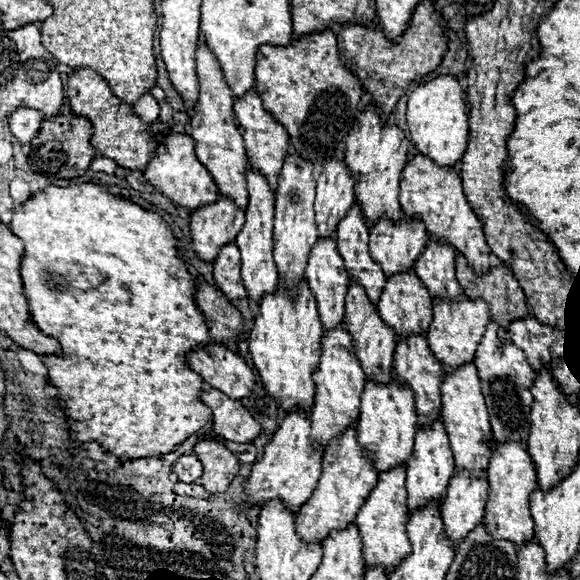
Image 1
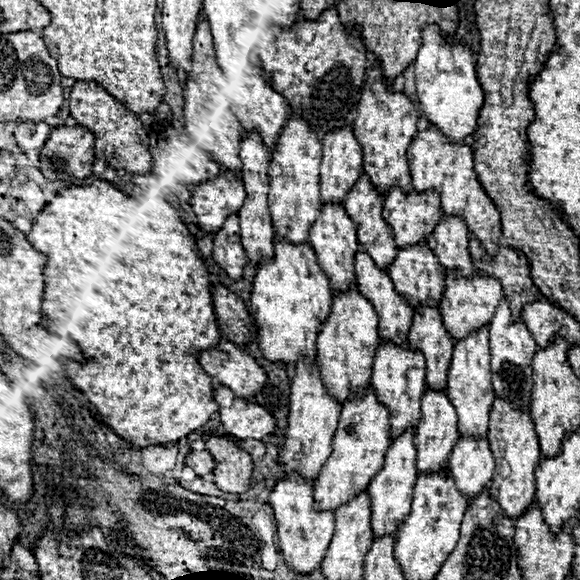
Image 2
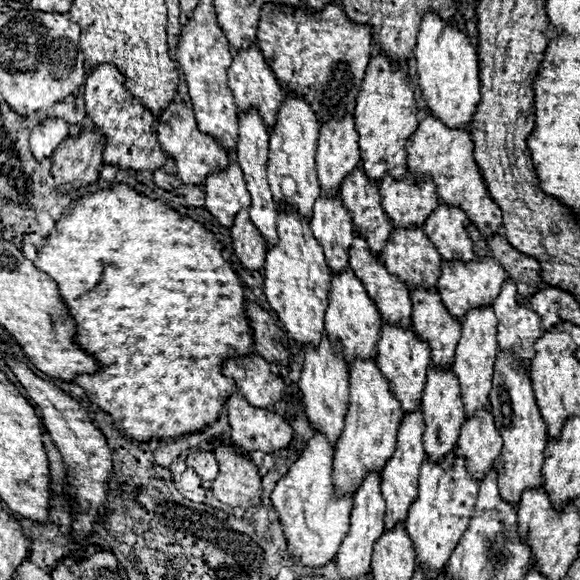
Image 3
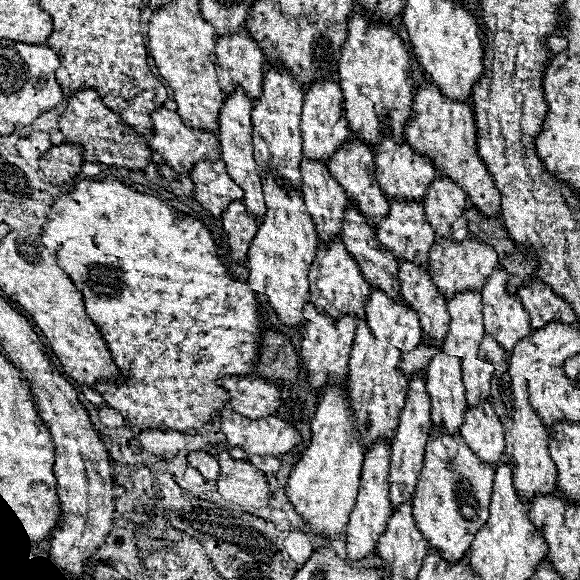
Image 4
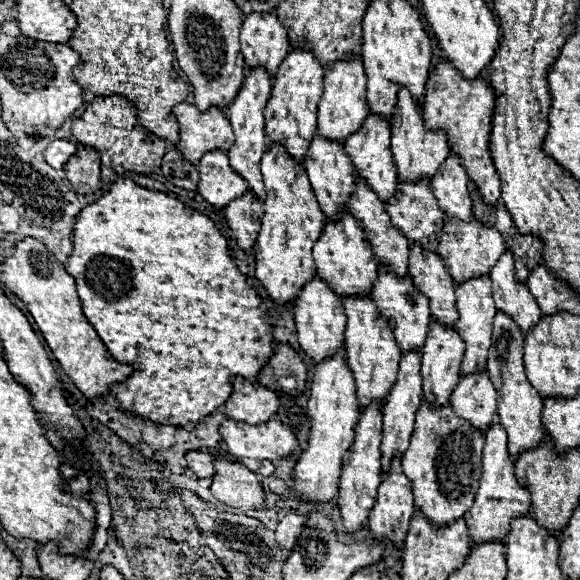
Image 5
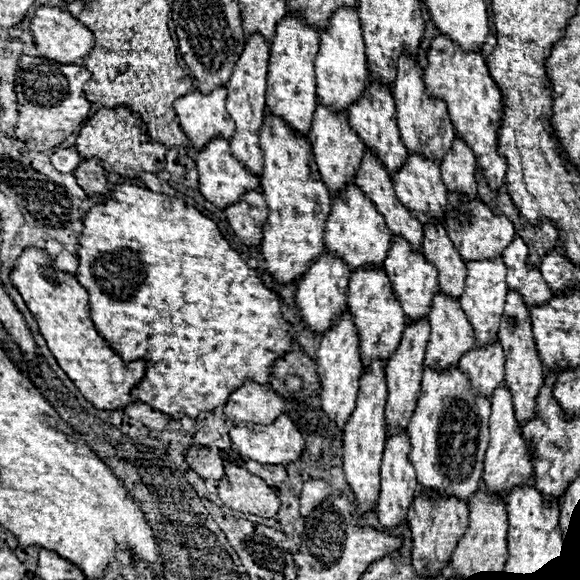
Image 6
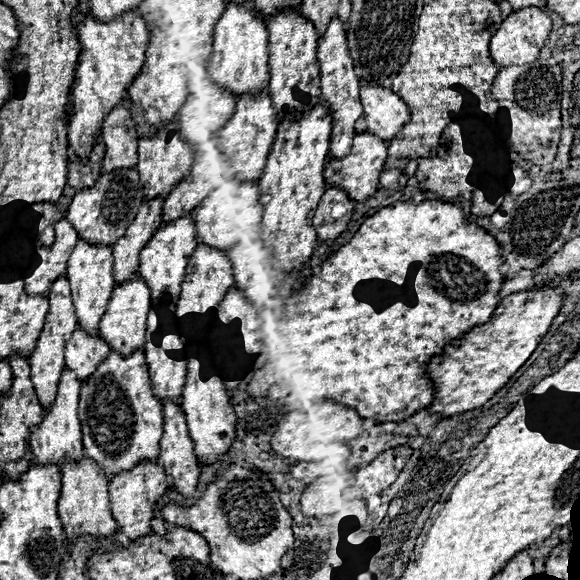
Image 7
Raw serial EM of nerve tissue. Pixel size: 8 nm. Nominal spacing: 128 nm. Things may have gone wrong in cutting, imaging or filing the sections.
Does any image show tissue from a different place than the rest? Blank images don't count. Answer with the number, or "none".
none

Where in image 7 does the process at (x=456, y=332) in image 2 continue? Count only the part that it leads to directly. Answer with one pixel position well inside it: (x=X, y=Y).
(x=101, y=215)

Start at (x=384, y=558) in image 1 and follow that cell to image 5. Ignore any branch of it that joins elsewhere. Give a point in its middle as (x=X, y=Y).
(x=404, y=401)

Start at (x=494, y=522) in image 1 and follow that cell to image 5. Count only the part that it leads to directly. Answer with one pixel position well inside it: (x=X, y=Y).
(x=519, y=405)

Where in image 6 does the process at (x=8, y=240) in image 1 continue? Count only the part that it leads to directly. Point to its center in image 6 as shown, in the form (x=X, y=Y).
(x=62, y=307)

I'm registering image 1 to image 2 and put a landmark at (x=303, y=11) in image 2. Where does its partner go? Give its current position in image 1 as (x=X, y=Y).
(x=305, y=14)

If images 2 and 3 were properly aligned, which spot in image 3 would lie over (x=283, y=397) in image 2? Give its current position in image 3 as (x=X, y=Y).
(x=293, y=403)

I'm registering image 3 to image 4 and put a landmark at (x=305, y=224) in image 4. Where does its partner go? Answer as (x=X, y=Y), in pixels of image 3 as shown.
(x=313, y=228)

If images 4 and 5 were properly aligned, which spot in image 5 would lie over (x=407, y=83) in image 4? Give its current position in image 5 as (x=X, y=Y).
(x=420, y=86)

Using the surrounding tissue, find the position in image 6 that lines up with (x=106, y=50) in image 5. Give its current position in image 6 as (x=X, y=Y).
(x=110, y=59)

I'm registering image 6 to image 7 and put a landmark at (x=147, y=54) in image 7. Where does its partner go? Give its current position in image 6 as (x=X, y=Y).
(x=431, y=57)

